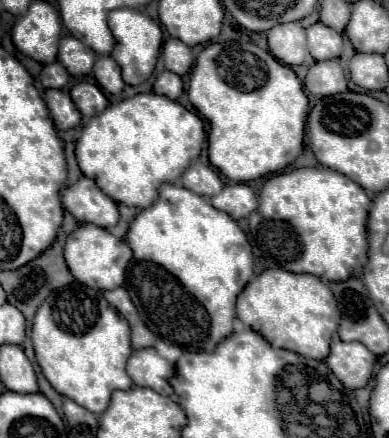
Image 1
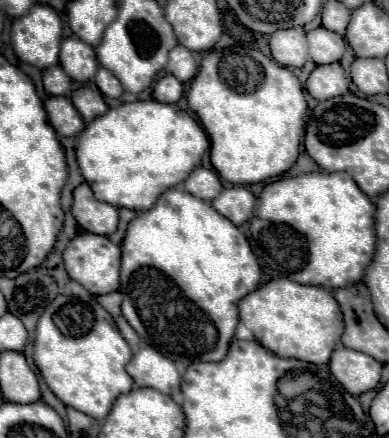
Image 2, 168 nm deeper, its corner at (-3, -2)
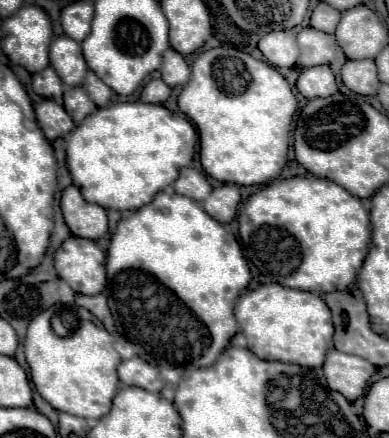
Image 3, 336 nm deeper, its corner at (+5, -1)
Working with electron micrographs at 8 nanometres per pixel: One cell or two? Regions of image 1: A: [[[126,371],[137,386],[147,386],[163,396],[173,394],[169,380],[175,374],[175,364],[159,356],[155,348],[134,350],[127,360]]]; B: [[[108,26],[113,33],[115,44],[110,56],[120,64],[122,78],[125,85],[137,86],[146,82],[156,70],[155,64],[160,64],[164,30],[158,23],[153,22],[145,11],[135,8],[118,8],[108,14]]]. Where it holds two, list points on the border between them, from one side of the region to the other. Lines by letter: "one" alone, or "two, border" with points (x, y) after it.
A: one
B: one

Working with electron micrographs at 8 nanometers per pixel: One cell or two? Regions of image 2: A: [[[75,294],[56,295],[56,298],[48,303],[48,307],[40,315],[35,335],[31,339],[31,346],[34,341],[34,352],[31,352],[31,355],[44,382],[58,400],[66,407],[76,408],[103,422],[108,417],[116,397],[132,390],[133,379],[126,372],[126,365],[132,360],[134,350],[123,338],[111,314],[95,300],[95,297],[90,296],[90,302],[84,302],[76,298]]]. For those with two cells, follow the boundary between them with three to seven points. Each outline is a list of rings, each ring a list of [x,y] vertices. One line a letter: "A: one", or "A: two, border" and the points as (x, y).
A: one

